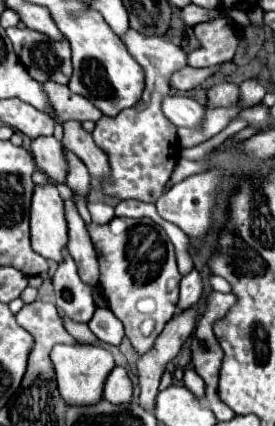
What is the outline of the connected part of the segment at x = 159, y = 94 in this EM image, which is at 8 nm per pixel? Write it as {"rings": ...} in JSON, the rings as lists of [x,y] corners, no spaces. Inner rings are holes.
{"rings":[[[137,30],[125,32],[121,40],[145,70],[145,90],[137,106],[121,110],[115,118],[103,116],[93,130],[95,144],[105,152],[111,168],[109,178],[101,180],[101,188],[103,194],[119,200],[133,198],[141,202],[157,202],[165,192],[165,184],[171,178],[179,154],[177,128],[161,112],[161,100],[169,94],[169,76],[185,66],[187,54],[163,36],[145,36]]]}

